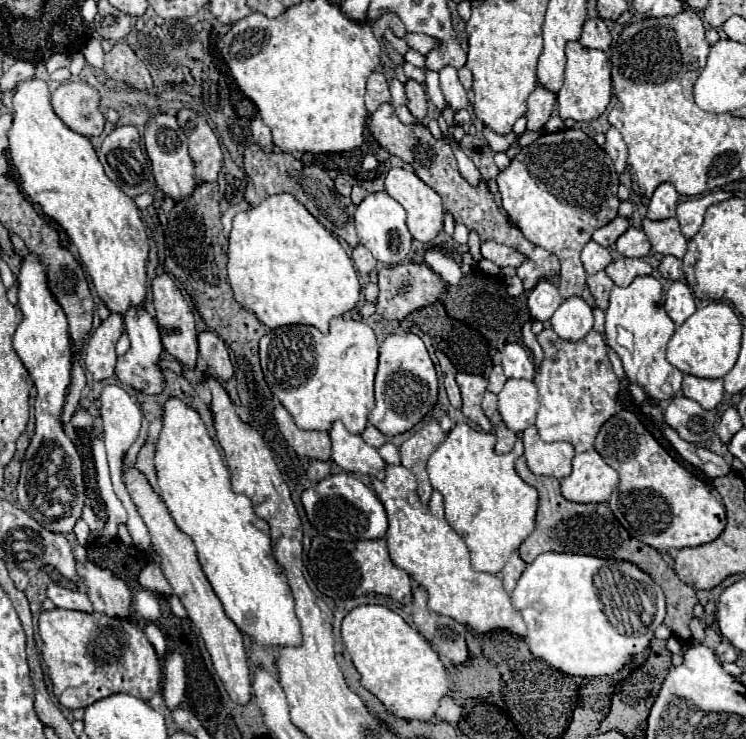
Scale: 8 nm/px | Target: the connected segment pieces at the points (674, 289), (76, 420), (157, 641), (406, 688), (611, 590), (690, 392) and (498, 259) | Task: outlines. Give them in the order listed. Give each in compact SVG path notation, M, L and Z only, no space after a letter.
M675 281L665 293L665 311L679 327L689 315L695 313L695 299L685 281Z
M77 409L75 411L75 415L73 415L73 419L71 419L71 423L73 423L73 427L77 427L77 429L85 429L85 431L89 431L89 427L93 425L93 417L91 417L91 413L87 411L87 409Z
M149 623L149 625L145 627L145 633L147 633L147 639L151 641L151 645L155 647L155 651L159 653L159 657L163 657L163 655L165 655L165 637L163 637L163 633L159 631L159 627L153 625L153 623Z
M361 605L349 611L341 623L341 637L343 643L353 659L355 669L361 673L361 685L371 691L389 713L401 719L419 719L419 721L431 721L441 697L449 693L449 679L447 669L443 667L439 655L433 651L431 643L413 627L405 623L401 615L395 611L381 607L381 605Z
M539 555L523 571L515 591L511 593L511 601L525 621L527 635L523 638L531 653L561 673L577 677L600 677L617 673L631 657L643 653L649 647L653 631L665 619L665 595L645 571L629 561L599 559L591 555Z
M695 375L683 377L683 395L697 401L703 409L713 409L723 399L723 381L721 379L701 379Z
M493 241L481 243L481 257L497 263L499 267L507 267L507 265L519 267L521 263L525 263L525 255L523 253L517 253L515 249L507 247L507 245L493 243Z

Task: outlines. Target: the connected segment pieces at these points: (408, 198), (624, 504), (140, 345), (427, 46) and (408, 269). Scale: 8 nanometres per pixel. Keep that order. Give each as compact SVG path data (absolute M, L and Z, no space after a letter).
M391 167L385 179L385 191L407 211L407 227L413 239L429 243L443 229L441 197L415 173Z
M619 411L609 421L605 421L605 425L599 429L597 439L595 439L595 451L603 457L603 461L607 465L611 465L619 473L619 479L621 479L609 499L613 515L633 537L637 537L645 545L655 547L657 551L697 547L697 545L715 541L723 533L723 529L727 525L723 501L713 493L713 489L709 485L705 485L693 473L689 473L685 467L681 467L655 441L655 437L643 427L643 423L631 411Z
M129 307L127 313L123 315L123 321L125 321L125 331L129 335L129 341L131 341L131 349L123 357L117 359L115 373L117 373L119 381L123 381L125 385L131 385L137 391L149 393L149 395L161 393L163 391L163 373L157 367L157 361L163 351L163 345L161 345L161 337L159 337L155 319L147 313L145 307Z
M407 33L405 41L413 51L419 51L421 55L427 55L431 49L435 49L439 45L439 41L435 37L429 37L423 33Z
M407 263L407 265L395 265L395 267L383 267L379 269L379 303L377 303L377 313L383 319L405 319L409 313L415 309L427 307L439 299L441 293L447 291L447 285L443 279L433 273L427 265L417 265L417 263Z

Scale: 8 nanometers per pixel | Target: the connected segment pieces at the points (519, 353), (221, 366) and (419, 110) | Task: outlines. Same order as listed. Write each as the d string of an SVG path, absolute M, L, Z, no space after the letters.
M507 343L505 345L501 365L503 365L505 377L515 377L515 379L533 379L535 377L533 359L527 353L527 349L519 343Z
M213 331L199 333L199 357L209 367L209 371L219 379L227 381L233 375L233 365L231 365L227 347Z
M407 81L405 85L405 93L407 93L407 107L413 113L413 117L417 121L421 121L427 115L427 93L425 87L419 85L417 81Z

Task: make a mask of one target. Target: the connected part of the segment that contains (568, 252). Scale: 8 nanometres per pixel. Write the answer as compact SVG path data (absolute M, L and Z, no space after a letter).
M581 129L549 133L523 147L511 165L497 175L497 185L503 209L521 233L531 243L559 257L561 297L581 297L593 307L595 299L587 289L587 273L579 255L591 233L617 217L619 179L607 153Z

